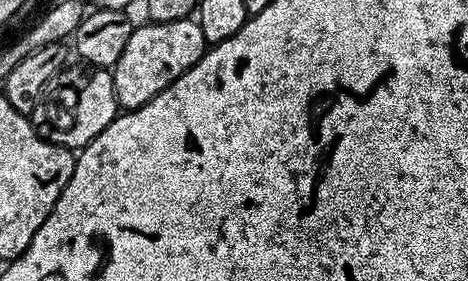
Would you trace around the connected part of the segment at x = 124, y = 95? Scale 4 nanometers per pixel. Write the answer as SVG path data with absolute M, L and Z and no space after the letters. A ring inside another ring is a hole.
M192 18L169 22L145 21L143 25L133 29L122 56L118 56L116 65L111 67L116 104L125 111L136 110L154 100L154 96L194 68L206 49L202 28Z

